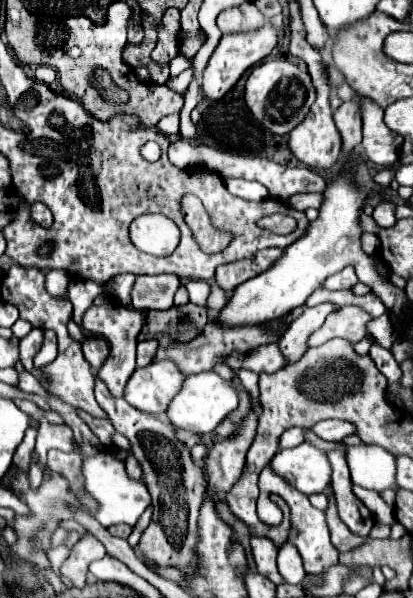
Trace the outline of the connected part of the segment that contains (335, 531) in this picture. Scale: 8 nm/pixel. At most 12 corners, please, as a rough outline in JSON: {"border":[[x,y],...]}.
{"border":[[328,490],[326,522],[332,544],[348,552],[366,538],[356,538],[336,514],[332,490]]}

